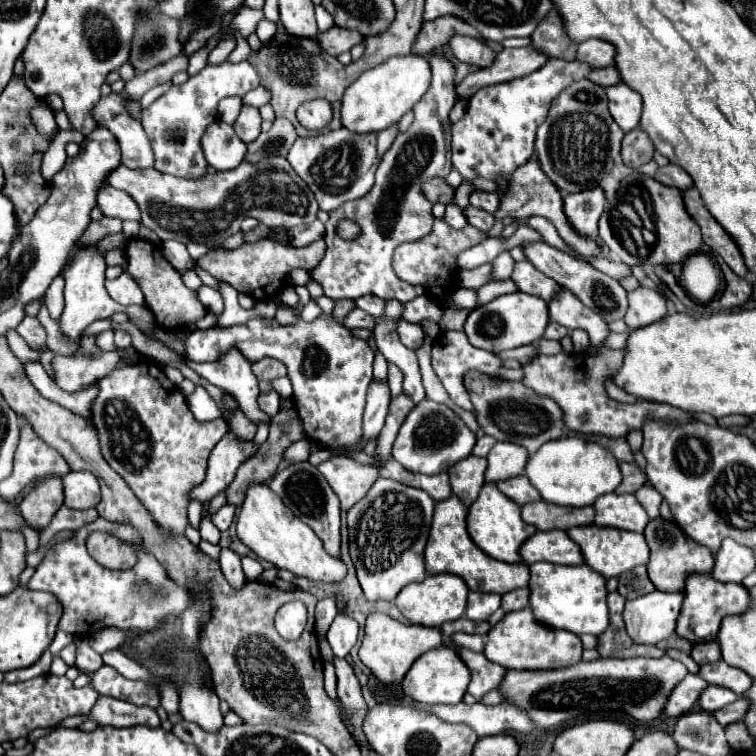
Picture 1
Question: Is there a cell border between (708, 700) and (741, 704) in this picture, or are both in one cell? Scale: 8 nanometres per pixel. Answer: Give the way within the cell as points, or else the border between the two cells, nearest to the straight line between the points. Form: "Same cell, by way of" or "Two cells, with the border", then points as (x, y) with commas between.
Two cells, with the border (713, 714), (715, 711), (718, 711), (719, 709), (722, 709), (723, 707), (726, 707), (727, 705), (734, 703), (740, 696)

